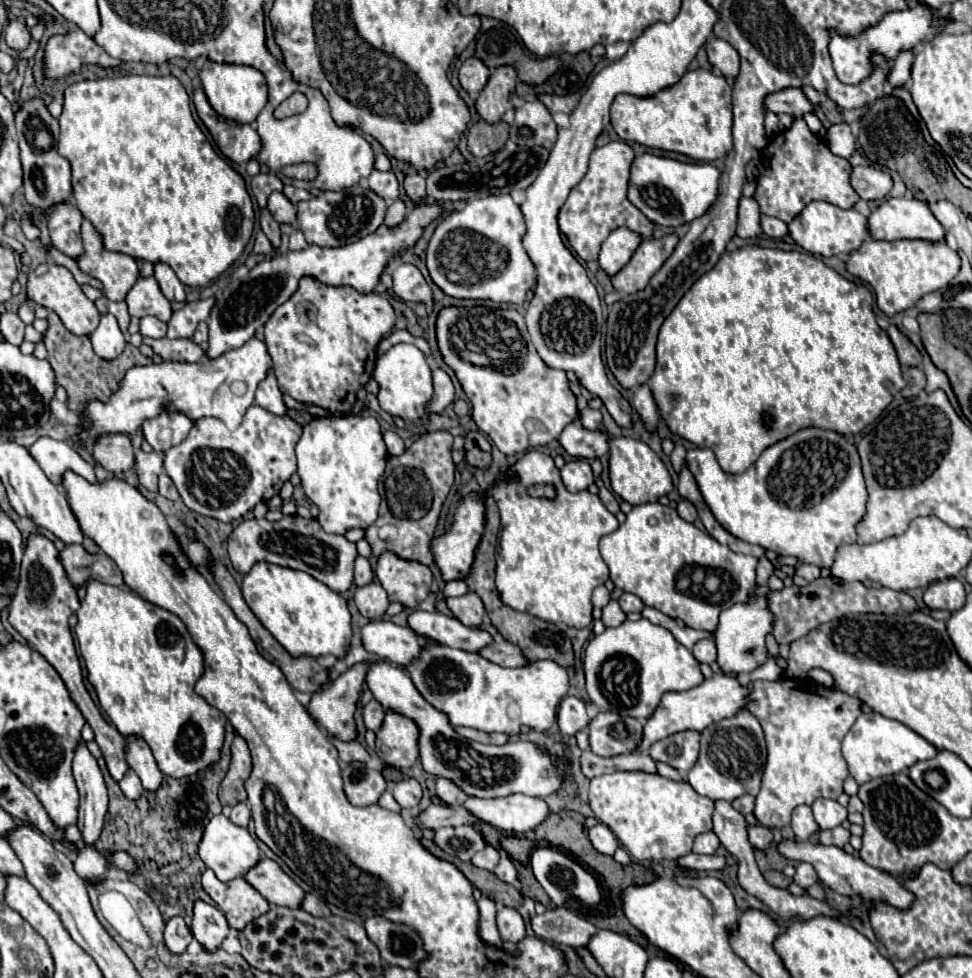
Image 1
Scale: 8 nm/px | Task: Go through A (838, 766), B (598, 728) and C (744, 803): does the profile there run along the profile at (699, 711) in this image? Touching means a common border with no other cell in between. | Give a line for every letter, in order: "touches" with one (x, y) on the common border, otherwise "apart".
A: touches (749, 694)
B: touches (641, 736)
C: apart

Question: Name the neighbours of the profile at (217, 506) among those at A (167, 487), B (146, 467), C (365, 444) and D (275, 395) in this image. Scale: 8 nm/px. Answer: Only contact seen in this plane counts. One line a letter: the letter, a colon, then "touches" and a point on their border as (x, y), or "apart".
A: touches (172, 483)
B: touches (162, 462)
C: touches (294, 449)
D: touches (269, 411)

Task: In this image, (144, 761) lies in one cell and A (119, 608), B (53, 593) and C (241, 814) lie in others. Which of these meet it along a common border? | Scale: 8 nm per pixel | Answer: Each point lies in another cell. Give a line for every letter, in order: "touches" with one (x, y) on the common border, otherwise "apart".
A: touches (149, 748)
B: touches (124, 753)
C: apart

